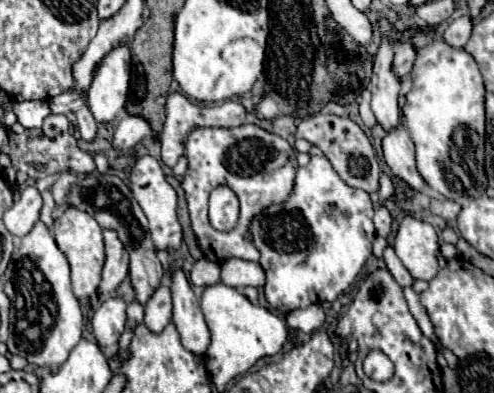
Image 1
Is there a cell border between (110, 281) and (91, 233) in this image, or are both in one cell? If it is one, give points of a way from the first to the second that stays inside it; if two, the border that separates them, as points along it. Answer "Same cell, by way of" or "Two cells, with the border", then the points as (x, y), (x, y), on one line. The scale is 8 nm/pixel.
Two cells, with the border (97, 295), (97, 287), (99, 281), (101, 280), (103, 265), (105, 264), (103, 230)

